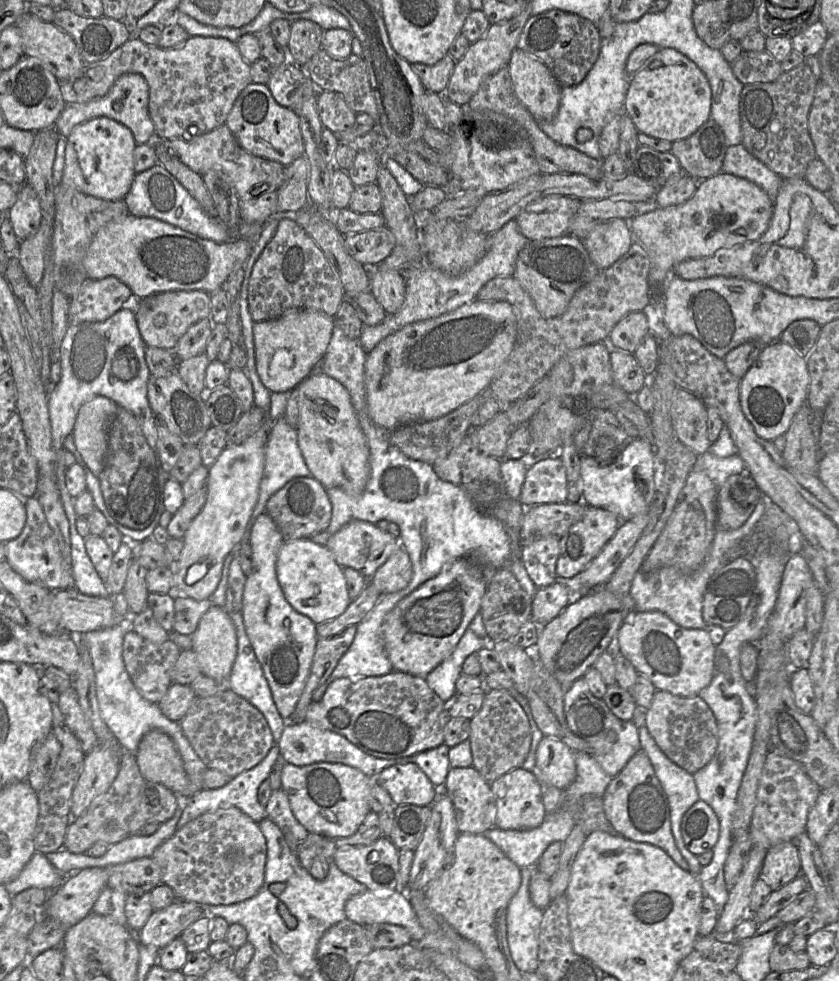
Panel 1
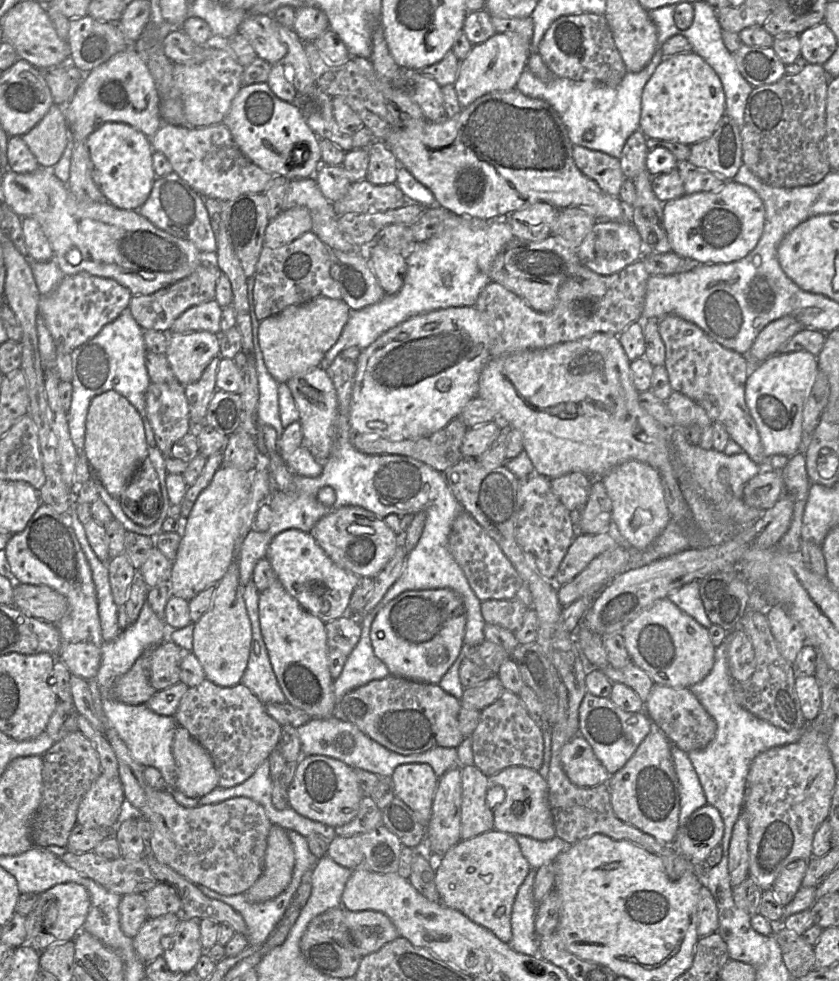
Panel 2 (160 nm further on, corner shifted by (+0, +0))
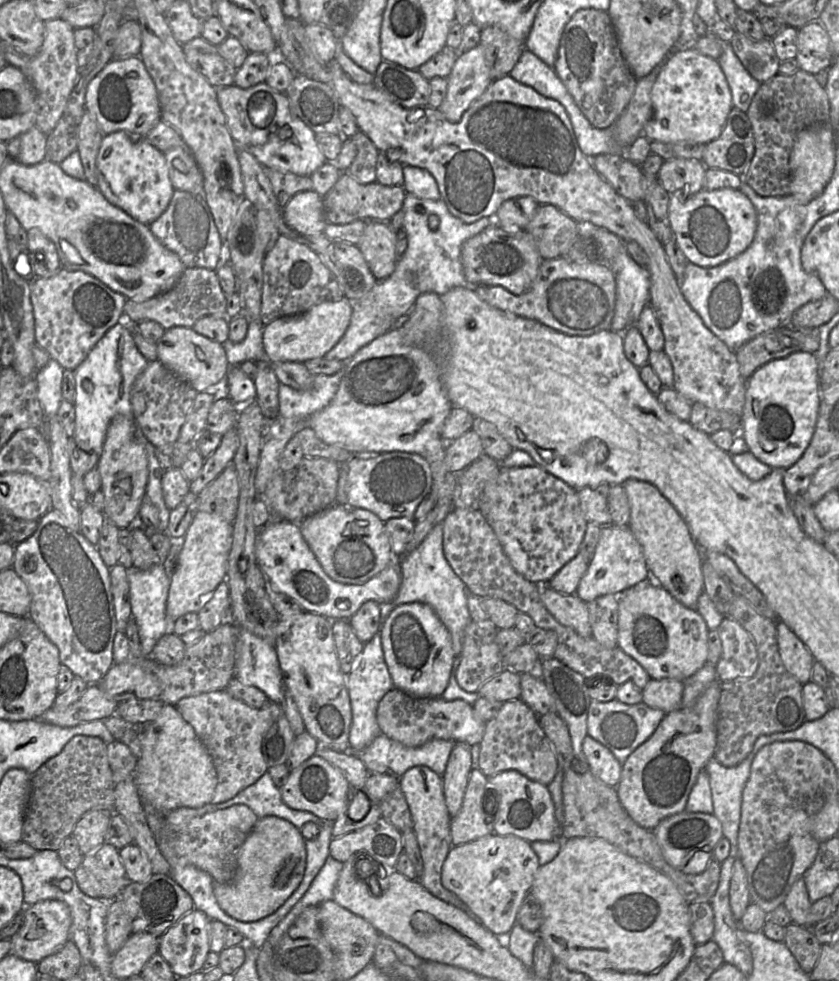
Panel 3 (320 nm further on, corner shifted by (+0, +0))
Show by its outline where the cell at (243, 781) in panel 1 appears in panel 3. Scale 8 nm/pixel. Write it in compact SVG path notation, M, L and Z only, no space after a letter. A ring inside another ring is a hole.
M268 771L264 773L254 784L240 791L233 798L221 803L210 802L207 804L214 804L219 810L226 809L234 804L244 804L248 806L259 818L277 816L288 820L299 829L307 822L312 821L318 825L322 825L322 822L324 822L323 819L319 818L311 812L292 809L286 805L282 799L280 789L274 784Z

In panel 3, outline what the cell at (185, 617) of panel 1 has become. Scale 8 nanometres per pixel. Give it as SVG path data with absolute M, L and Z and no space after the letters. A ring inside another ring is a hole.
M224 580L217 586L209 601L197 613L199 628L205 633L216 629L225 623L225 616L227 616L230 608L230 589L228 583Z

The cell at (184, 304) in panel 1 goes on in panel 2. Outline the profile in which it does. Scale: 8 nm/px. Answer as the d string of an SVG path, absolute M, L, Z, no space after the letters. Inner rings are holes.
M215 300L192 306L173 322L169 334L194 331L219 334L221 313L222 307Z

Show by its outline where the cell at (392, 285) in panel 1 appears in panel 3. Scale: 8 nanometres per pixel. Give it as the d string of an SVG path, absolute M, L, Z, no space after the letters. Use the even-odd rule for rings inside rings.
M368 221L357 247L377 281L387 279L397 263L396 231L387 222Z

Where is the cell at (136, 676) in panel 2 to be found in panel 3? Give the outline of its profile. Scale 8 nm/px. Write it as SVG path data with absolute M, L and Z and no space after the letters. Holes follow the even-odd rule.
M88 685L82 696L67 707L52 706L40 720L61 727L74 727L116 715L118 703L97 685Z

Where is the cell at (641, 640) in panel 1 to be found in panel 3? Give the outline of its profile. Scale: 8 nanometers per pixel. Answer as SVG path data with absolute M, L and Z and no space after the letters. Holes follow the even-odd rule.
M653 579L643 581L618 596L618 647L636 660L650 679L683 681L701 669L708 658L709 629L702 616L676 600Z

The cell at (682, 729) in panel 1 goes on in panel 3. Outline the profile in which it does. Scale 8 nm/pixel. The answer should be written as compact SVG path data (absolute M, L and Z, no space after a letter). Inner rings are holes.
M650 679L642 689L642 703L666 714L680 709L683 696L683 681L676 679Z

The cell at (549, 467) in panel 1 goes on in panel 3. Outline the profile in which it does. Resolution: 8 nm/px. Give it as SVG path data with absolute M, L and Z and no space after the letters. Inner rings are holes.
M601 484L595 488L585 487L577 490L581 510L588 522L594 522L600 526L611 525L607 504L609 489L609 484Z

